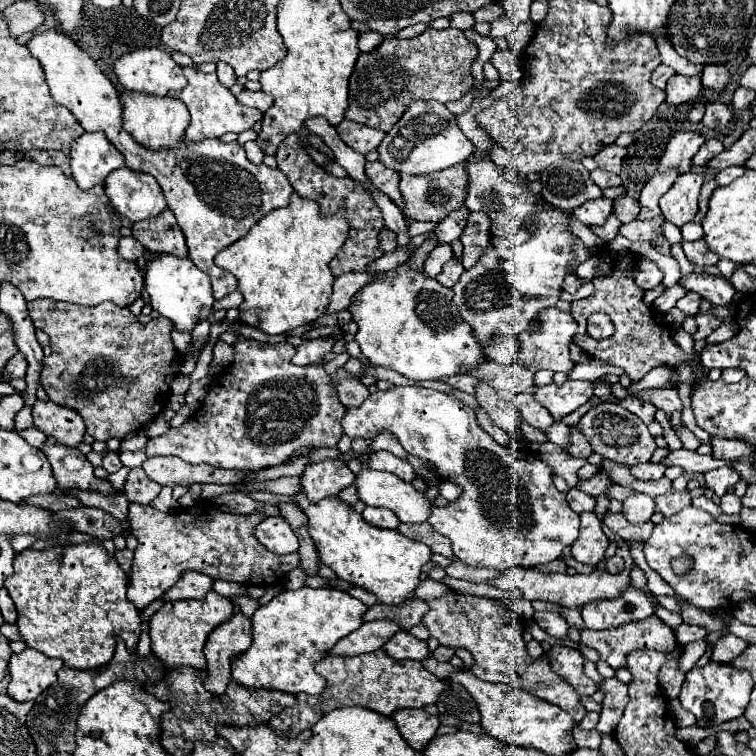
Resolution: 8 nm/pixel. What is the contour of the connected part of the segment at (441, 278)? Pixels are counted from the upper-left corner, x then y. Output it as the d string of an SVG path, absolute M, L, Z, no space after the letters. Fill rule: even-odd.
M449 259L449 261L445 263L445 267L441 269L441 273L437 275L437 281L439 281L441 285L447 285L447 287L451 288L453 287L453 283L455 283L455 279L460 279L463 271L465 271L465 269L463 269L461 261Z

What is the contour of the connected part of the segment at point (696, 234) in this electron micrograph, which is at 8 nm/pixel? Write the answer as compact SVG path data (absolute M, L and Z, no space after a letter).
M687 223L681 227L681 233L683 233L683 241L697 241L697 239L703 239L703 227L701 223Z

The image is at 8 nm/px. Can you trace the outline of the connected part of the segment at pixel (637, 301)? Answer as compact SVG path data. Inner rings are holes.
M609 247L599 249L597 257L599 257L599 265L597 265L595 277L591 279L591 283L595 285L595 293L585 297L585 299L579 299L579 301L571 303L571 317L579 325L577 333L573 335L573 343L577 343L587 355L621 367L629 375L631 383L641 381L653 367L667 365L667 367L677 371L677 367L681 363L687 363L693 371L691 387L701 383L705 379L707 371L701 365L699 355L697 353L695 355L685 355L685 351L675 343L675 339L669 331L669 325L663 321L663 315L657 313L651 305L647 305L643 301L645 291L635 285L635 277L633 277L633 267L635 267L637 257L633 253L611 251ZM595 311L603 311L611 317L611 321L615 325L615 335L611 339L597 341L597 339L587 335L587 329L585 329L587 327L587 317Z

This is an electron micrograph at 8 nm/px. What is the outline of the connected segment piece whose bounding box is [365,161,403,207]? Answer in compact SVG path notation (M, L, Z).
M381 161L367 163L365 165L365 175L373 183L373 187L381 193L385 193L397 207L401 207L401 193L399 193L399 175L397 171L385 167Z

